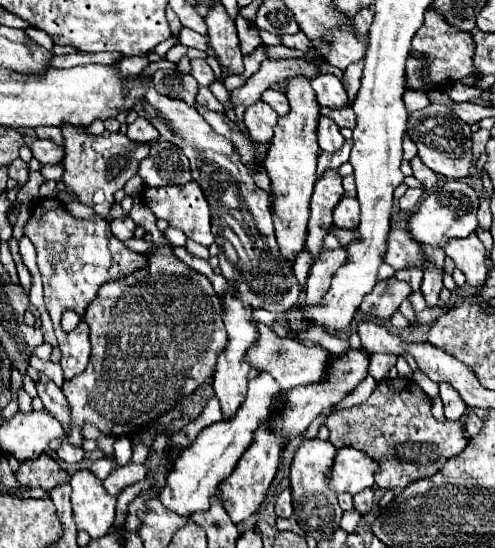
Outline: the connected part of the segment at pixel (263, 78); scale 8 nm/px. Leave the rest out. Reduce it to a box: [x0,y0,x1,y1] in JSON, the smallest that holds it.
[229,46,327,108]

